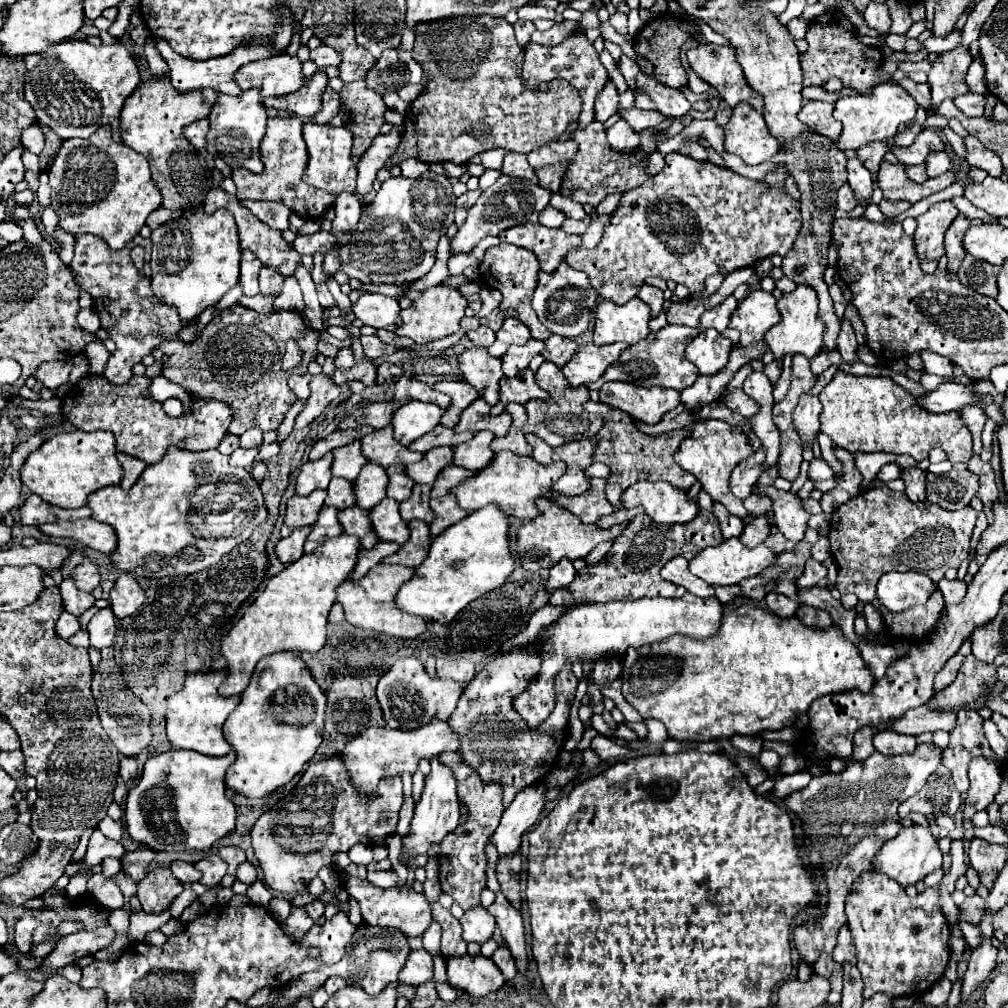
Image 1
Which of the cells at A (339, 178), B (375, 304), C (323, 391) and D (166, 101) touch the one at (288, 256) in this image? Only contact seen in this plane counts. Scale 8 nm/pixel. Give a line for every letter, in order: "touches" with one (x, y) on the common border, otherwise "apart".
A: apart
B: apart
C: apart
D: touches (205, 195)

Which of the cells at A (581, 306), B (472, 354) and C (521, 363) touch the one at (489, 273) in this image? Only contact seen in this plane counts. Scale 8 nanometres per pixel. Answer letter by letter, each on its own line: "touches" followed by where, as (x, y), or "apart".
A: touches (534, 310)
B: apart
C: touches (537, 339)

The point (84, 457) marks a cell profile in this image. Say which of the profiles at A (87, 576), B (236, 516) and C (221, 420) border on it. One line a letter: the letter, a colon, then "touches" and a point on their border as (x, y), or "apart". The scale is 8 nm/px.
A: apart
B: touches (98, 490)
C: touches (96, 430)

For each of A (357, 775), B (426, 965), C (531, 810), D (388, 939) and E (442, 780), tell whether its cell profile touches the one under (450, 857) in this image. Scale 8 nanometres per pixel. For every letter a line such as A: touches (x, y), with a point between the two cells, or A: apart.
A: touches (448, 751)
B: apart
C: touches (498, 825)
D: apart
E: touches (454, 777)

